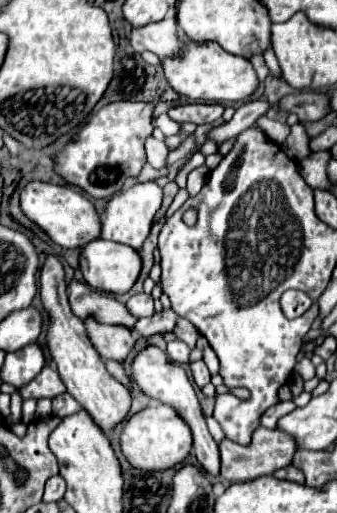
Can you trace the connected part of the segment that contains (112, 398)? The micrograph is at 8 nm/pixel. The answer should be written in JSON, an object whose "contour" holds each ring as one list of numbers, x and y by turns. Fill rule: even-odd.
{"contour":[[49,256,45,266,41,268,39,284,41,284,39,292,41,292,43,306,51,318,51,326,47,334,49,352,53,362,57,364,61,380,65,382,67,392,87,410,87,414,91,414,93,422,97,422,97,426,101,426,105,434,109,434,119,422,127,418,131,408,131,392,107,372,103,358,97,354,97,350,93,350,93,344,85,334,83,320,75,318,75,314,71,312,67,302,67,282,65,282,63,266,55,256]]}

